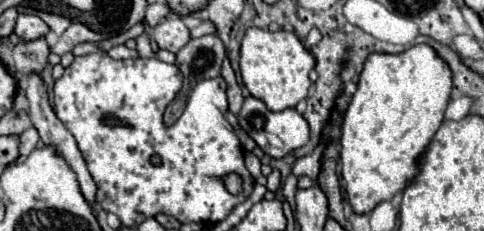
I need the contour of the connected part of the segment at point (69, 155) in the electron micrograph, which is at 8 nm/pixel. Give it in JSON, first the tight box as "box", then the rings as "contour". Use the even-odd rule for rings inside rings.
{"box":[26,74,96,206],"contour":[[[38,74],[28,76],[28,80],[26,80],[26,98],[28,98],[28,116],[30,116],[32,124],[34,124],[34,128],[38,130],[42,144],[56,148],[58,156],[62,156],[62,158],[68,162],[68,166],[70,166],[70,168],[76,172],[76,176],[78,176],[82,196],[86,198],[86,202],[88,202],[90,206],[94,206],[94,204],[96,204],[96,184],[94,184],[94,180],[92,180],[92,176],[90,176],[90,172],[88,172],[88,168],[86,168],[86,162],[84,162],[84,158],[82,158],[82,154],[80,154],[80,150],[78,150],[78,146],[76,146],[74,136],[68,132],[68,128],[56,118],[54,110],[50,108],[46,86],[44,86],[44,82],[40,80]]]}

